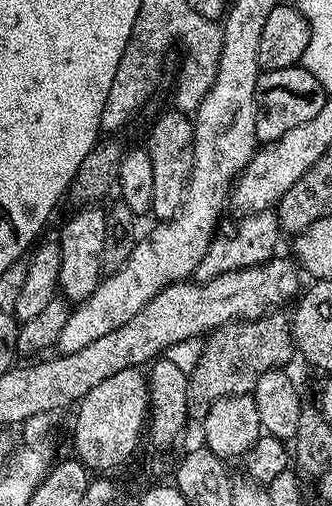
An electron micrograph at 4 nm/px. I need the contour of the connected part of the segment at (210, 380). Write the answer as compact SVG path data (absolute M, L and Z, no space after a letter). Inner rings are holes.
M276 309L262 319L240 319L210 332L202 344L197 365L189 373L190 394L204 401L251 395L261 373L286 368L297 348L291 335L291 320L283 313Z

